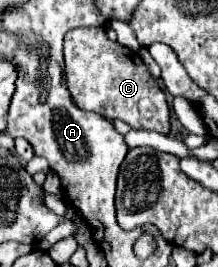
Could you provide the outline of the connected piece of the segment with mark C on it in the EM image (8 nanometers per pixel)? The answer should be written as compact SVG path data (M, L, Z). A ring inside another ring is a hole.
M103 26L101 28L75 28L65 36L65 78L67 78L69 92L81 110L97 112L109 120L123 120L131 128L137 128L137 130L141 128L141 130L155 130L161 134L169 134L169 108L157 80L149 74L141 56L133 52L131 48L111 42L105 36Z

